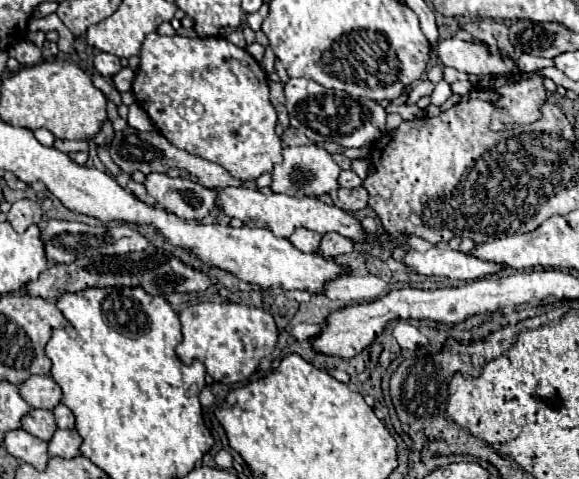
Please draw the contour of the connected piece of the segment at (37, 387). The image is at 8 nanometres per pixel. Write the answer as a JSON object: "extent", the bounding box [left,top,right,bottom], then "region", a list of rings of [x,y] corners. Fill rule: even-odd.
{"extent":[19,376,63,410],"region":[[[31,376],[27,382],[19,386],[19,390],[21,390],[23,400],[31,408],[53,410],[63,398],[61,388],[57,386],[57,382],[51,376]]]}

